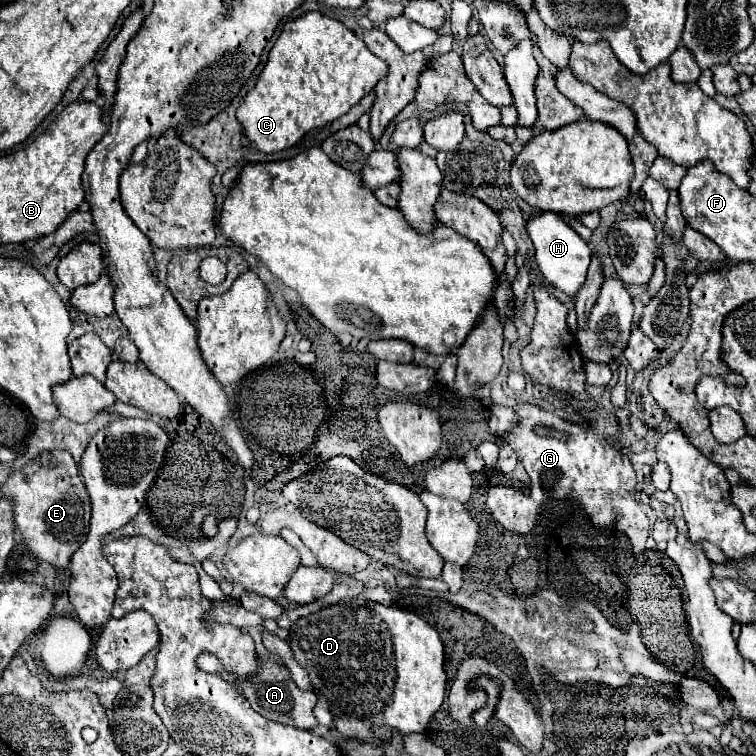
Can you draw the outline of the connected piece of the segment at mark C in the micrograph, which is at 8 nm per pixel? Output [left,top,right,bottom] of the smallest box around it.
[236,11,388,153]

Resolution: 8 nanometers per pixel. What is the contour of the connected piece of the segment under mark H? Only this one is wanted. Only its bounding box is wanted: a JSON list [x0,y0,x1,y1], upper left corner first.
[526,213,592,297]

